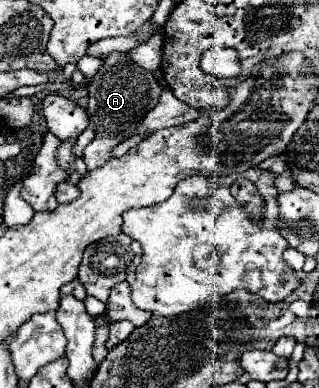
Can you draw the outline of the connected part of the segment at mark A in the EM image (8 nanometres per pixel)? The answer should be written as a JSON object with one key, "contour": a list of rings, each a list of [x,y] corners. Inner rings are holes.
{"contour":[[[113,51],[103,59],[101,69],[89,83],[87,113],[91,119],[91,127],[95,129],[95,139],[83,151],[83,159],[85,159],[85,165],[89,171],[107,163],[113,157],[111,151],[121,141],[125,141],[137,133],[137,127],[143,121],[143,117],[147,115],[147,111],[151,111],[157,105],[161,91],[163,91],[163,87],[155,81],[153,73],[143,69],[141,65],[137,65],[135,61],[131,61],[129,53]]]}

